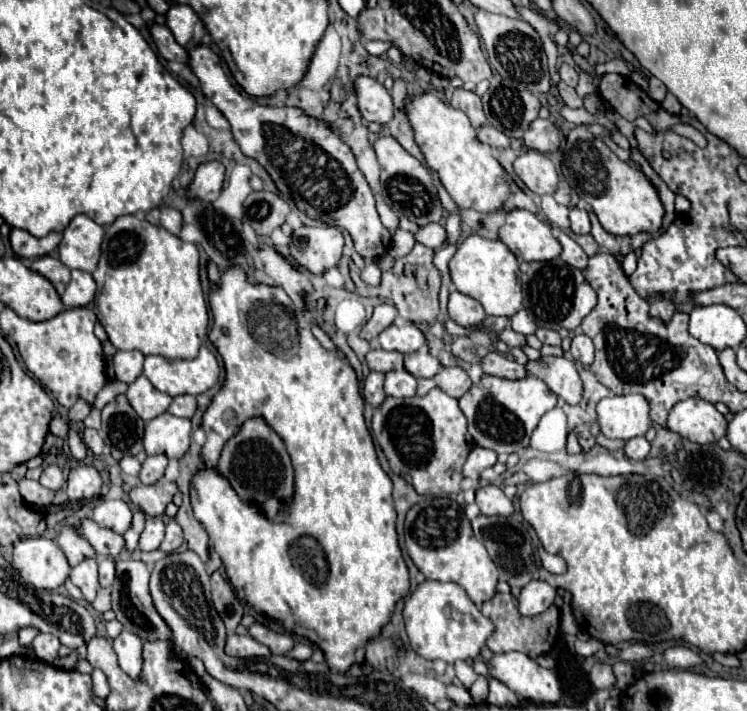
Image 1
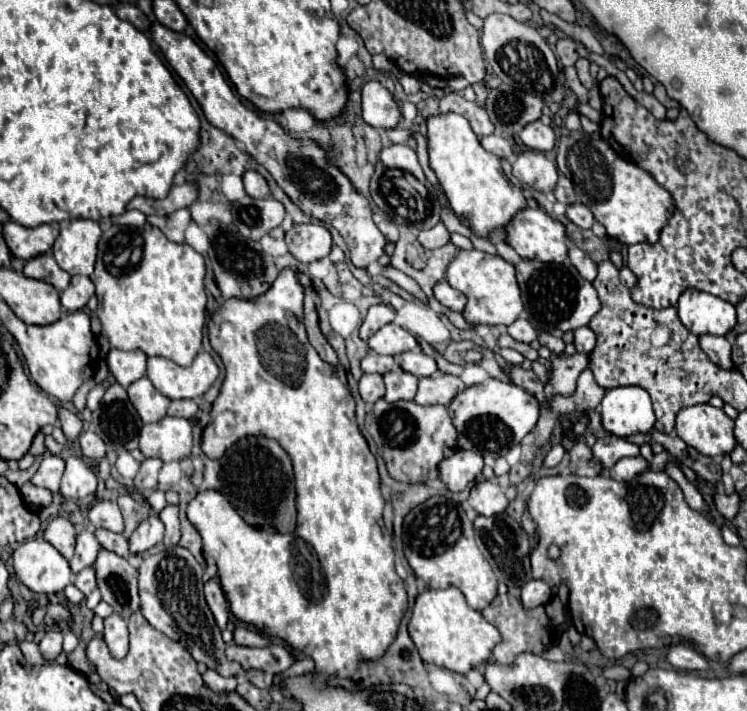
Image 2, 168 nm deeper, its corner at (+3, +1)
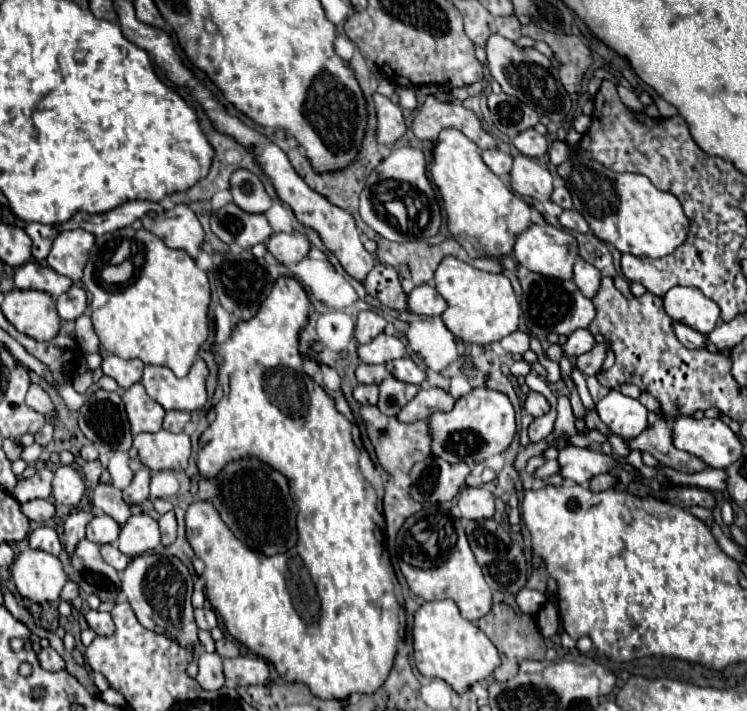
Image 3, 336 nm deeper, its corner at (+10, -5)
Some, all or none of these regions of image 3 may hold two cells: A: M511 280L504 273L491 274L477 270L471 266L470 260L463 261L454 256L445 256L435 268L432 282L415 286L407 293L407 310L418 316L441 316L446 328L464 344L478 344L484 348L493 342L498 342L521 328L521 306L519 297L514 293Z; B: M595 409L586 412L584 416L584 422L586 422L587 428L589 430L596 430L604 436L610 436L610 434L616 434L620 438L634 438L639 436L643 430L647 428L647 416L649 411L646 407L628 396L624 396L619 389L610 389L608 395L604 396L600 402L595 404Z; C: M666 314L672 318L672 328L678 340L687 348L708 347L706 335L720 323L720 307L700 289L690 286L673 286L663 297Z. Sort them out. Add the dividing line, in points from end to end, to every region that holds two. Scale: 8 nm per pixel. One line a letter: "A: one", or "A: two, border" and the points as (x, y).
A: two, border (433, 282), (435, 290), (445, 301), (446, 305), (441, 315)
B: two, border (594, 409), (597, 411), (601, 421), (613, 433)
C: two, border (672, 321), (681, 321), (705, 335)

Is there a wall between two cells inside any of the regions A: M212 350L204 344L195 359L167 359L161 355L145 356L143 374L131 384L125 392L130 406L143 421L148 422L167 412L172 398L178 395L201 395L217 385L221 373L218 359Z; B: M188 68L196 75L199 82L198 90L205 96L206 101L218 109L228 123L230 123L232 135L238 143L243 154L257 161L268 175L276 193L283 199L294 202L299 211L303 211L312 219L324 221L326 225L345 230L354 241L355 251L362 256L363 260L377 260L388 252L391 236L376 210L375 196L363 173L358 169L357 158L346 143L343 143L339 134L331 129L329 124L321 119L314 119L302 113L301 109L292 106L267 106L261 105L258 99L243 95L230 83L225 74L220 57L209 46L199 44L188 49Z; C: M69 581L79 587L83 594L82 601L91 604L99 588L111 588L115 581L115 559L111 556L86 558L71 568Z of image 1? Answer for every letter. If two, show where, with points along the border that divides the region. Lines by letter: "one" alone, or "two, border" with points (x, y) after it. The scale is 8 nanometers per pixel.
A: two, border (143, 374), (157, 390), (166, 392), (172, 397)
B: one
C: two, border (98, 559), (97, 579), (99, 587)

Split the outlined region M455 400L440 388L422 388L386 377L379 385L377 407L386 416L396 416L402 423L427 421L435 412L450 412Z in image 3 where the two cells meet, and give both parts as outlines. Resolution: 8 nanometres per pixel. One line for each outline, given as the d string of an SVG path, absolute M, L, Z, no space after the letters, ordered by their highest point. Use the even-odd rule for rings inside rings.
M390 375L379 385L377 407L386 416L396 416L402 410L402 407L406 406L419 391L420 386L402 382Z
M422 388L406 406L402 407L396 418L402 423L427 421L427 418L435 412L450 412L454 403L454 398L445 390Z

